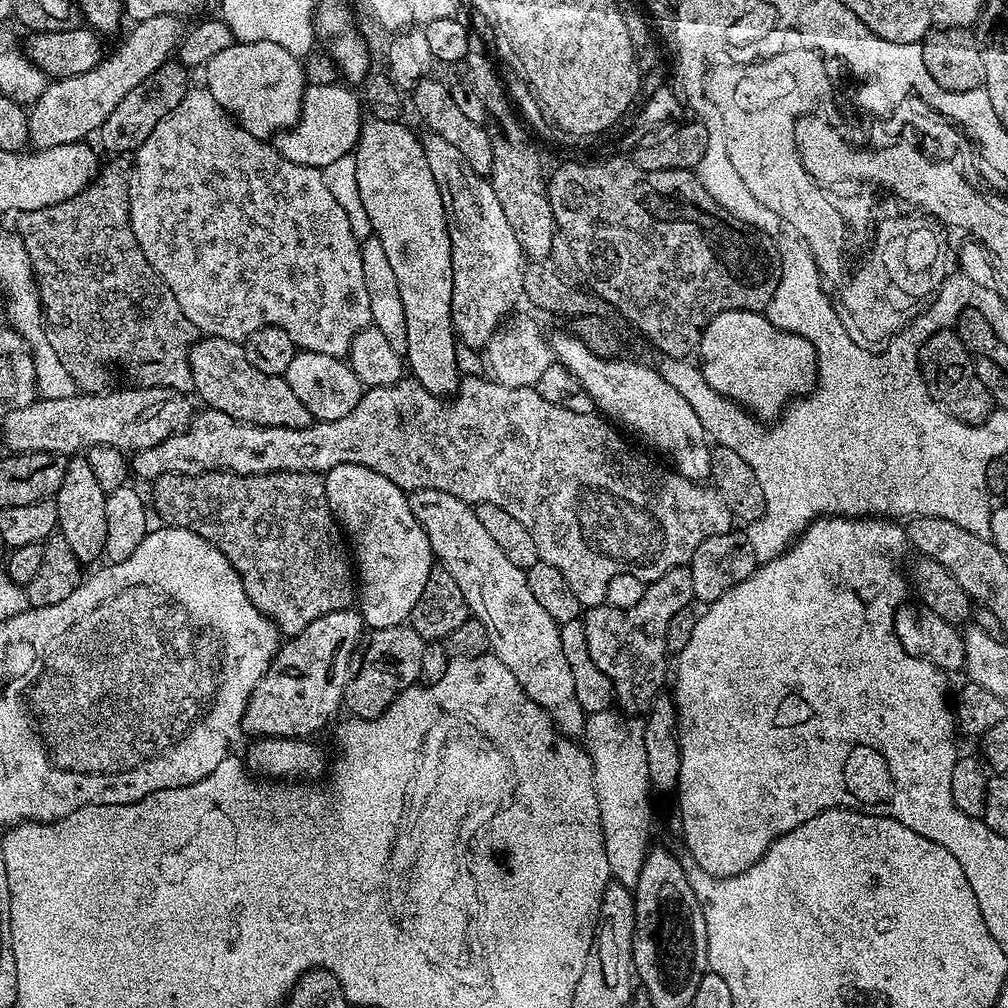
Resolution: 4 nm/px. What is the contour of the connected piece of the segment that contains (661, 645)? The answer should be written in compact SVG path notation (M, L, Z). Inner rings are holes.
M684 565L675 567L656 580L651 581L644 589L642 599L637 605L628 609L610 607L606 602L597 607L587 609L582 616L586 630L587 649L590 658L612 682L612 692L615 705L625 715L645 715L654 698L661 695L663 684L670 676L670 653L666 646L666 631L674 615L689 607L695 596L693 594L694 580L691 567Z

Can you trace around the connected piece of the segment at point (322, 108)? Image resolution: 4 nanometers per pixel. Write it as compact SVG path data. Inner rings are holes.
M340 82L330 85L308 84L304 90L304 101L298 122L293 128L287 128L285 132L275 137L276 149L286 158L290 158L290 162L298 162L302 166L314 166L321 170L330 166L330 162L335 162L337 158L353 155L357 144L360 143L360 132L366 123L366 112L362 107L361 97L357 93L355 96L351 91L355 92Z

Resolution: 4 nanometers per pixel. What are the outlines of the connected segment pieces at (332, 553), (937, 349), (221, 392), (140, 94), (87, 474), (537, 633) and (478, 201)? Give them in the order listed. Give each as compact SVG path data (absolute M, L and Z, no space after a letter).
M167 472L155 477L150 504L165 525L185 528L208 540L234 566L258 611L285 637L297 636L314 618L353 607L358 596L354 560L346 536L327 502L325 477L315 472L271 472L243 476L233 472Z
M954 330L936 332L926 338L920 348L920 375L928 384L929 394L937 405L961 422L968 425L982 424L991 415L994 409L992 395L976 377L976 369L970 363L970 353Z
M205 335L192 345L190 368L195 395L200 395L208 408L230 414L230 418L271 428L305 428L314 423L310 410L290 390L283 376L262 374L262 370L250 366L243 343Z
M169 62L158 66L158 70L150 74L150 78L138 82L138 86L134 86L134 90L130 90L130 94L126 94L126 98L122 98L118 106L114 106L110 118L106 118L106 122L99 130L98 139L104 143L106 151L112 152L108 154L135 153L136 149L142 146L142 142L146 142L146 138L154 134L154 126L158 126L158 122L162 122L162 118L166 118L170 110L178 106L178 102L182 102L190 87L188 76L189 69L183 64Z
M80 454L73 455L68 461L66 478L62 478L62 486L54 497L58 510L56 527L59 535L70 542L70 550L82 562L101 559L106 546L106 502L107 495L98 486L98 478L94 478L94 470L90 470L90 462Z
M420 488L417 492L411 493L410 499L414 518L429 538L433 557L452 575L454 582L462 586L469 613L487 626L492 643L491 655L499 658L502 666L506 666L506 670L510 670L510 674L518 678L528 697L548 712L563 735L569 738L579 737L584 730L586 714L574 694L574 674L570 674L566 654L562 654L560 625L554 622L554 618L550 618L550 614L546 614L546 610L542 610L542 605L535 600L534 594L530 594L527 571L514 566L514 562L510 562L510 558L502 554L498 542L494 542L494 538L490 538L490 533L483 528L482 522L478 522L475 507L467 504L462 498L446 494L446 490Z
M425 131L422 143L426 162L430 162L430 174L434 174L434 182L438 182L438 194L442 194L442 206L448 219L454 274L452 326L467 347L484 350L492 335L515 309L512 307L524 296L526 257L522 246L518 246L518 238L514 238L514 230L510 230L510 222L506 222L506 213L502 210L502 202L498 202L498 194L494 194L491 179L478 175L474 166L470 166L470 162L466 162L466 157L458 151L458 146L446 142L446 138Z

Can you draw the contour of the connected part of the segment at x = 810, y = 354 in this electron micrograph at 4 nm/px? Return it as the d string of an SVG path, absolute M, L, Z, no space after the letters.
M726 310L720 312L706 326L698 349L698 367L703 380L718 390L727 400L733 400L740 407L748 409L757 420L772 422L784 411L786 405L803 398L816 386L816 351L806 338L784 332L768 320L764 312L750 310Z

